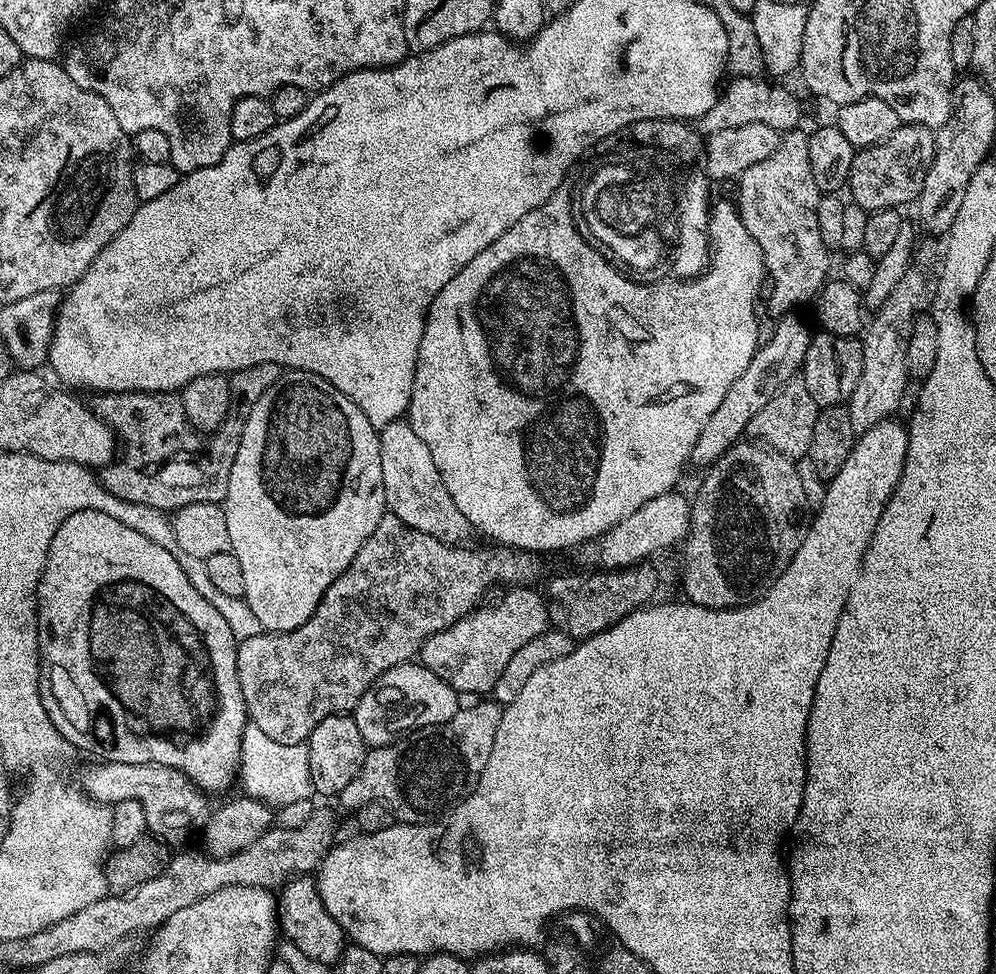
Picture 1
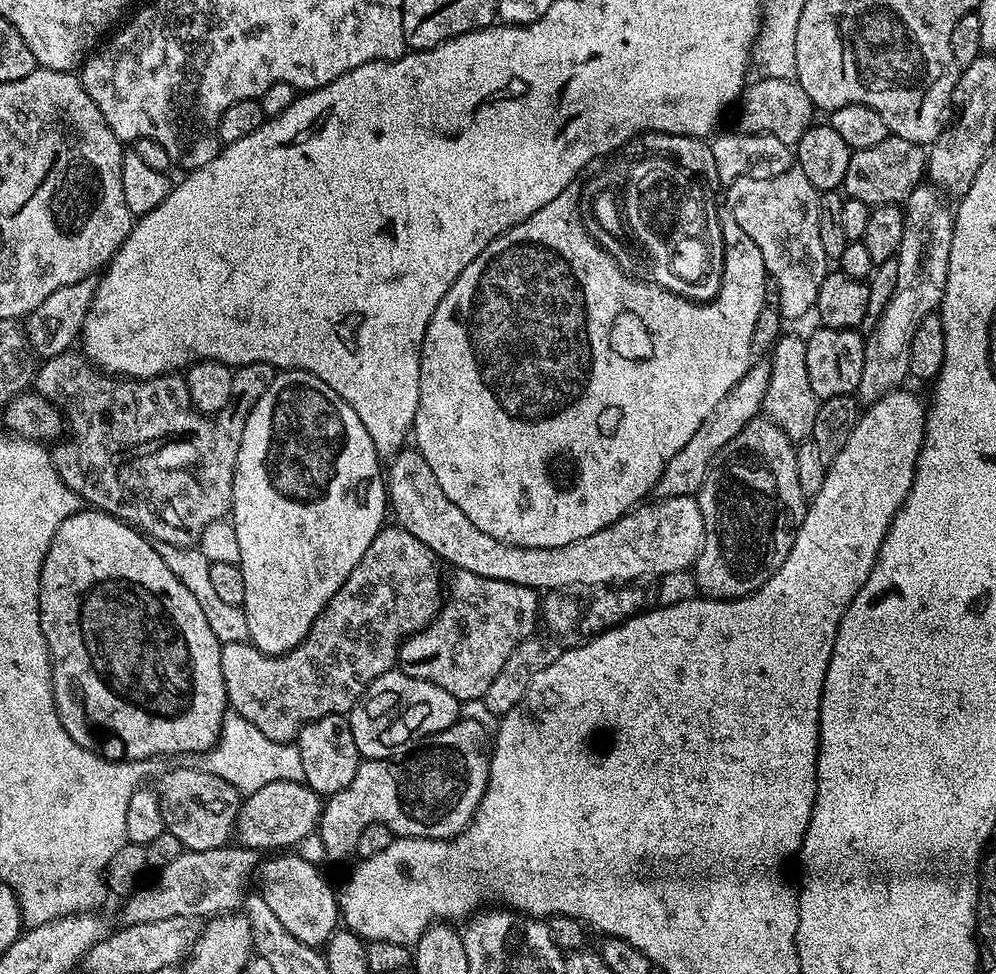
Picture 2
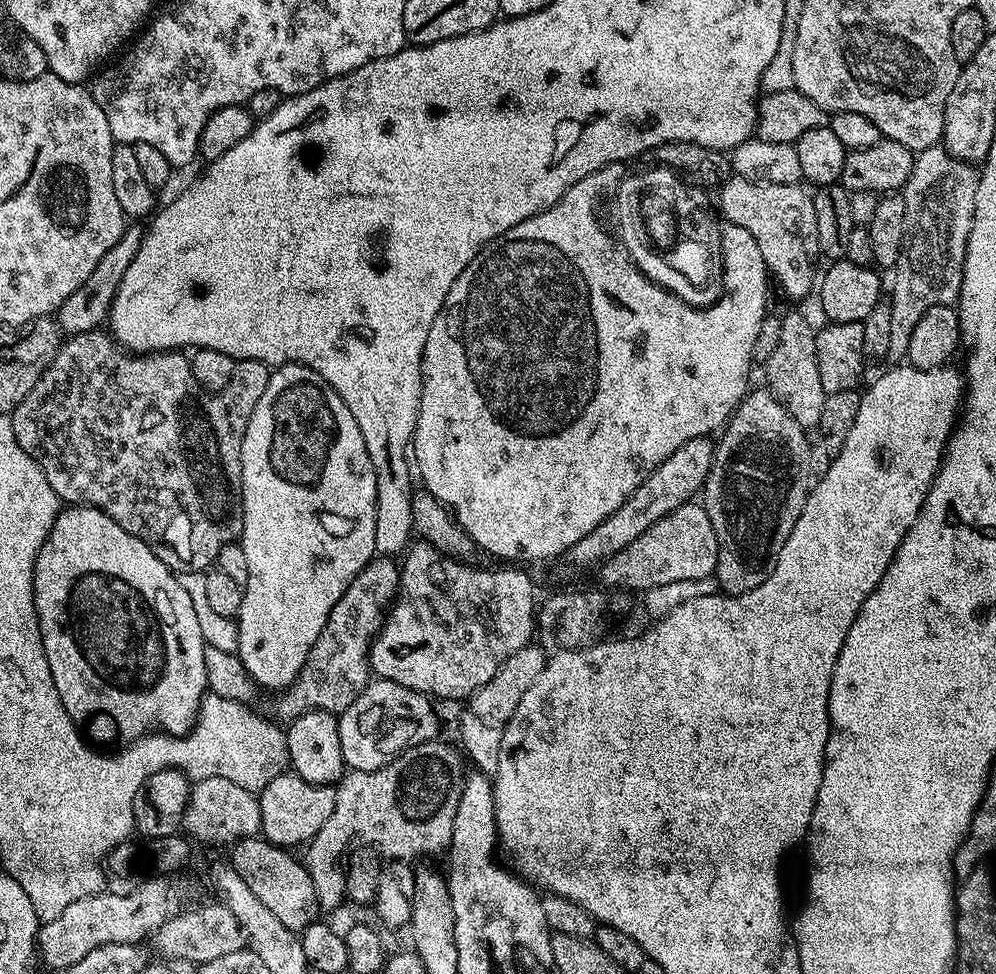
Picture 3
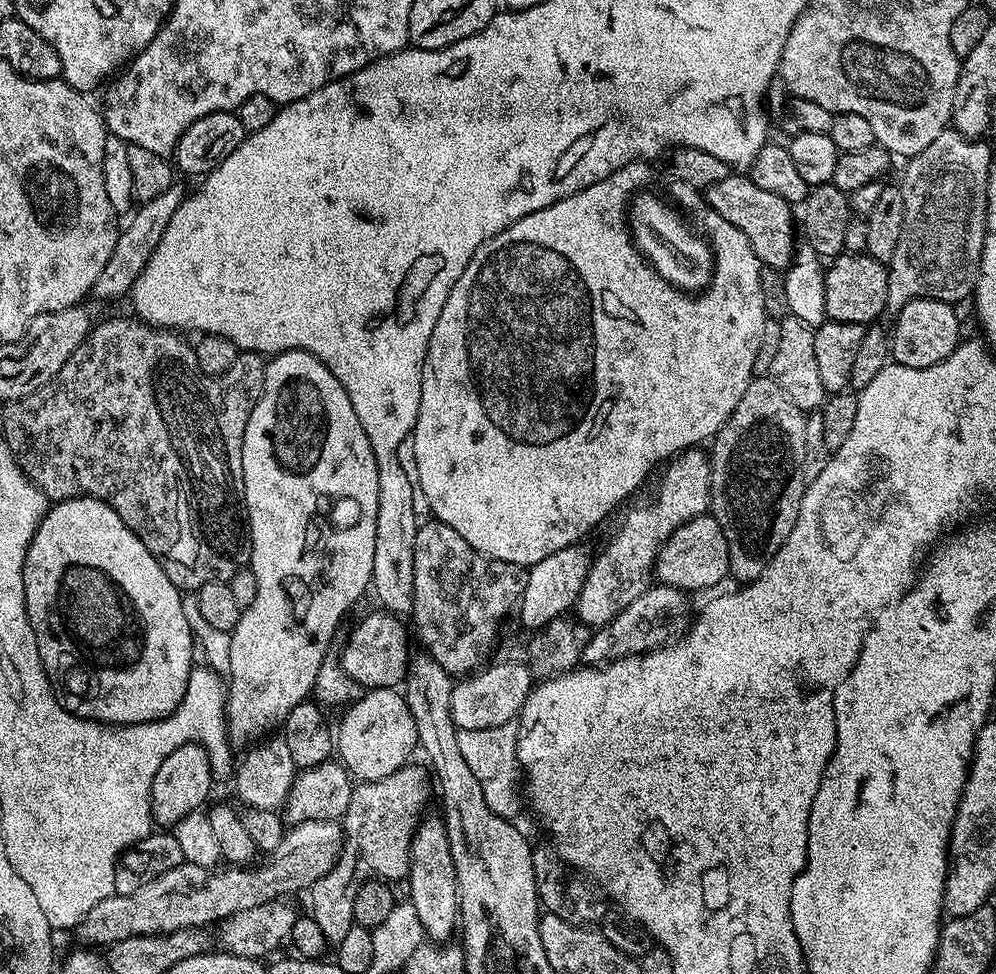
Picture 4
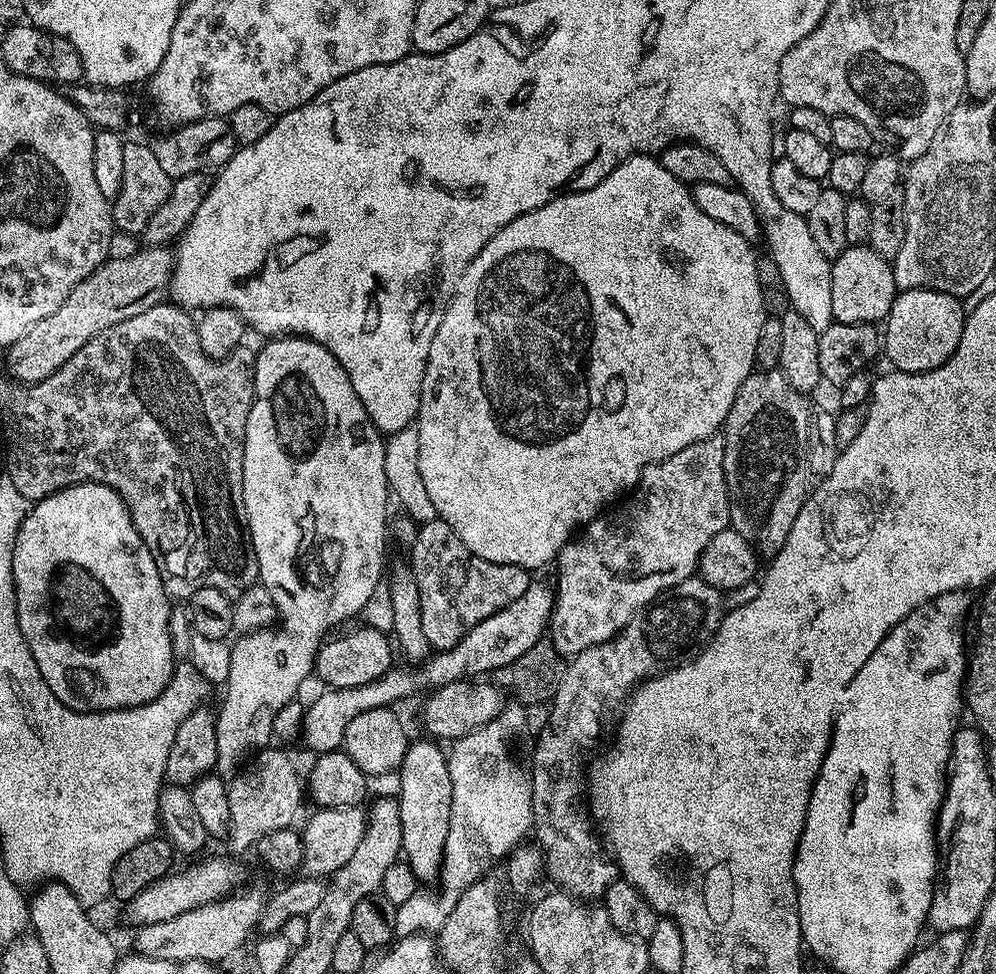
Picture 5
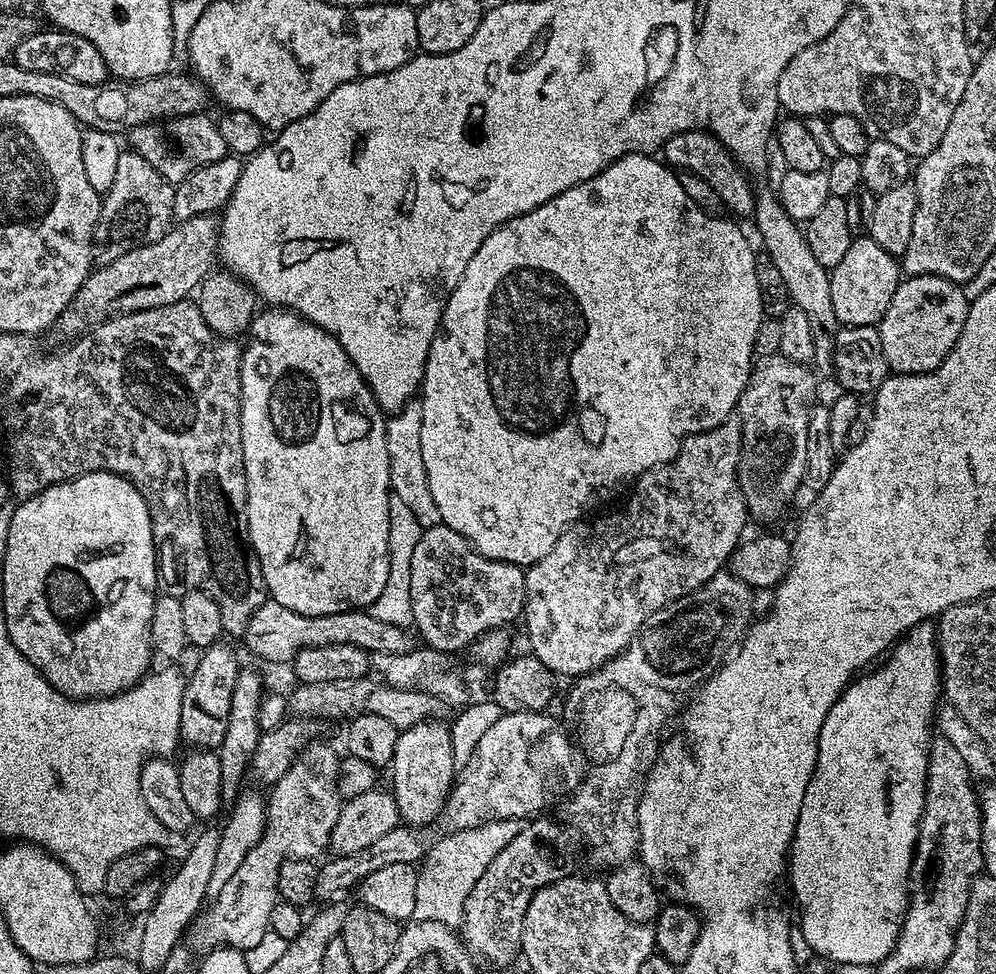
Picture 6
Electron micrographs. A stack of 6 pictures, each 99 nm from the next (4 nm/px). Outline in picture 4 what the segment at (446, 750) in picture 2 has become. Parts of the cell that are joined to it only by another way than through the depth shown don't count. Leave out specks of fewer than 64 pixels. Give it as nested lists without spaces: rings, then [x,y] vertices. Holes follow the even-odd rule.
[[[409,762],[403,764],[394,774],[386,774],[386,778],[378,778],[378,782],[369,780],[357,783],[352,790],[350,806],[342,817],[342,831],[344,833],[344,847],[336,864],[310,889],[312,895],[312,908],[310,914],[314,922],[318,922],[319,929],[324,937],[328,939],[329,945],[342,942],[346,930],[354,923],[354,894],[358,894],[365,882],[373,878],[385,882],[392,880],[403,881],[408,874],[408,855],[410,854],[410,842],[412,835],[416,833],[422,817],[425,815],[424,807],[428,799],[434,796],[434,780],[429,769],[423,763]]]

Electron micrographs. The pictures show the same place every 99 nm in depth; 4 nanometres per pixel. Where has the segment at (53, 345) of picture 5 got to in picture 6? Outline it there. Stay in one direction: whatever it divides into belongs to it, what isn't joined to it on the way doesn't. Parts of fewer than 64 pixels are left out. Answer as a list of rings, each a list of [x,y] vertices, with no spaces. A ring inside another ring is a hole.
[[[215,215],[195,216],[189,220],[173,223],[168,233],[158,238],[158,242],[130,250],[119,256],[117,260],[101,263],[99,267],[89,272],[86,282],[82,282],[78,294],[72,299],[72,305],[60,317],[59,327],[64,327],[68,332],[76,332],[72,334],[80,334],[89,326],[95,326],[101,320],[109,319],[117,314],[170,306],[179,300],[189,299],[199,289],[200,283],[213,267],[212,256],[214,260],[217,252],[218,220]]]

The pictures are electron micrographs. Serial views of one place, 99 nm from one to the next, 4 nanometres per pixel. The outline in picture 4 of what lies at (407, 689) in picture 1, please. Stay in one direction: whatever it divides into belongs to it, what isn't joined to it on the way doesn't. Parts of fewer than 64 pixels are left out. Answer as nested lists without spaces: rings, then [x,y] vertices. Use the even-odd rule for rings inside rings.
[[[374,688],[365,691],[359,700],[347,705],[344,717],[340,720],[340,729],[334,732],[334,748],[338,753],[339,763],[348,770],[353,781],[378,782],[378,778],[386,778],[386,774],[394,774],[403,764],[413,759],[412,751],[418,748],[414,714],[410,714],[410,706],[406,706],[403,695],[396,688]]]

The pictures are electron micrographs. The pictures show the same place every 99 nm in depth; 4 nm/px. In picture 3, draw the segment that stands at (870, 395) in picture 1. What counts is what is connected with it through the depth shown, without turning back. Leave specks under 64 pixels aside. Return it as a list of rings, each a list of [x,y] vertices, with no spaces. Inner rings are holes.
[[[942,146],[926,148],[913,159],[912,173],[908,181],[904,183],[902,189],[902,195],[906,202],[906,230],[902,234],[902,250],[898,254],[898,262],[894,269],[894,275],[896,275],[896,277],[892,280],[892,293],[890,293],[892,309],[890,310],[890,348],[887,355],[889,361],[900,362],[907,357],[910,334],[914,330],[914,326],[916,326],[922,318],[922,314],[926,314],[926,310],[930,310],[939,304],[955,305],[957,301],[959,301],[960,287],[962,286],[962,270],[964,269],[964,259],[966,258],[966,242],[970,238],[970,222],[974,222],[974,194],[978,194],[979,181],[979,171],[977,171],[973,165],[962,162],[958,158],[954,158]]]

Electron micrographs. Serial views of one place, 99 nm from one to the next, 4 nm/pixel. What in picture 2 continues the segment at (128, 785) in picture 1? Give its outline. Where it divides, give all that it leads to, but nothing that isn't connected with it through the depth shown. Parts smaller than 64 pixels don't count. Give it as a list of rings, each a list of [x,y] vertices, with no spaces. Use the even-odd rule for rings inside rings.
[[[196,766],[172,768],[156,781],[154,791],[160,799],[164,830],[178,838],[181,849],[190,852],[214,850],[225,847],[233,839],[242,796],[234,786],[230,786],[230,782],[226,782],[226,778],[210,774],[203,767]]]

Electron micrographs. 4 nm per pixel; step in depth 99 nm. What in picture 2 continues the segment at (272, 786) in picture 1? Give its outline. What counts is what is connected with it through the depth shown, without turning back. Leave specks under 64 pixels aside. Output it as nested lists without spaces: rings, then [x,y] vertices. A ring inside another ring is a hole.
[[[235,714],[225,715],[220,723],[220,739],[213,748],[209,748],[202,756],[202,767],[210,774],[218,774],[230,782],[241,794],[251,794],[254,790],[262,790],[270,782],[283,780],[303,781],[302,758],[298,754],[295,743],[274,742],[258,730],[246,718]]]

